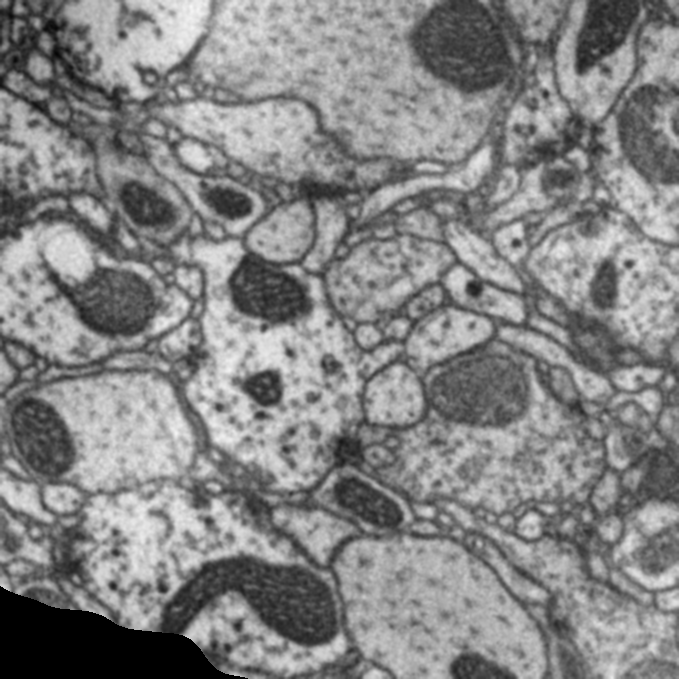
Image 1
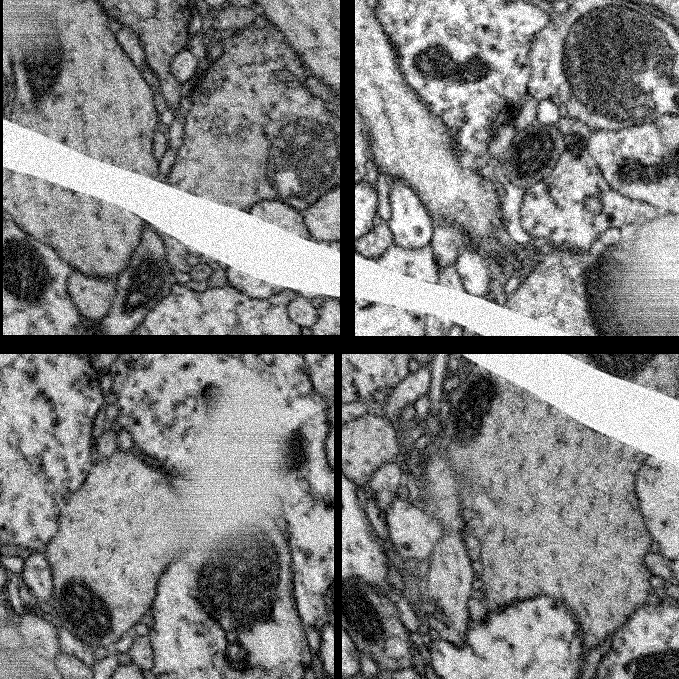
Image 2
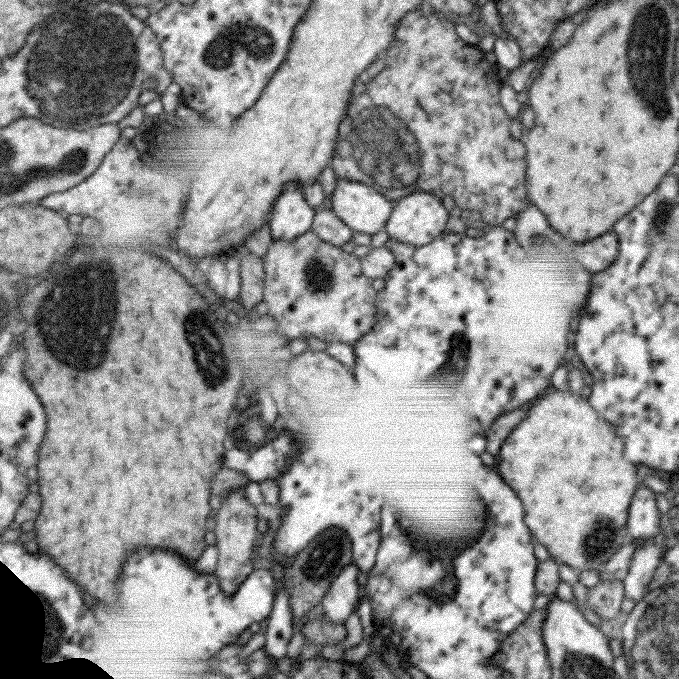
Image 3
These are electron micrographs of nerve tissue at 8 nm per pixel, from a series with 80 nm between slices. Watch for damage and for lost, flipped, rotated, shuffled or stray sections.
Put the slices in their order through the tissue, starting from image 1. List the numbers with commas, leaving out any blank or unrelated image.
1, 2, 3

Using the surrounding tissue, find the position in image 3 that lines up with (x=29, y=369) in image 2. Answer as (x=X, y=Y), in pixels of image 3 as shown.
(x=646, y=303)

